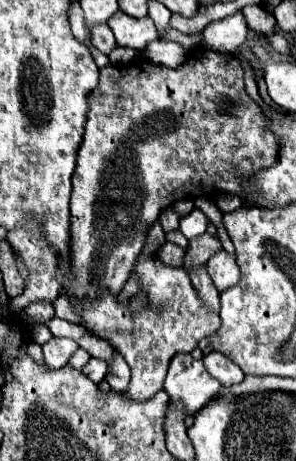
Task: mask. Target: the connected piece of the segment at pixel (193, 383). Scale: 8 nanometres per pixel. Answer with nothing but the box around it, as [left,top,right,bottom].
[164,354,220,416]

